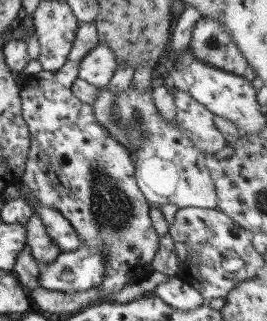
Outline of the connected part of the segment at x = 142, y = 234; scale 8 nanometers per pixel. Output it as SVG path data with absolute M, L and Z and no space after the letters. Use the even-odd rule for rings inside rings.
M91 22L79 24L72 47L66 57L65 63L61 65L61 68L55 70L54 72L45 72L41 70L39 73L35 73L35 75L27 77L27 80L20 85L21 89L19 89L18 93L20 95L20 112L23 121L26 123L30 141L28 153L25 157L24 172L20 177L20 184L24 185L26 189L30 191L30 194L36 199L36 201L40 204L46 205L47 207L56 209L72 225L72 228L76 231L81 247L104 247L102 251L104 251L104 263L106 263L104 265L105 275L102 277L103 281L101 281L99 285L95 285L95 288L97 288L97 290L101 290L103 294L115 294L125 287L125 285L128 285L136 279L142 279L152 271L151 262L152 257L159 248L159 236L151 226L151 220L149 220L149 214L147 214L149 211L149 203L142 196L142 193L137 187L134 178L134 166L133 163L131 163L129 153L125 151L125 147L123 147L123 145L117 143L117 141L111 137L111 134L105 128L102 128L100 123L97 123L93 108L89 104L83 103L77 99L71 93L71 85L78 75L79 62L97 45L97 31L95 26L93 26Z

